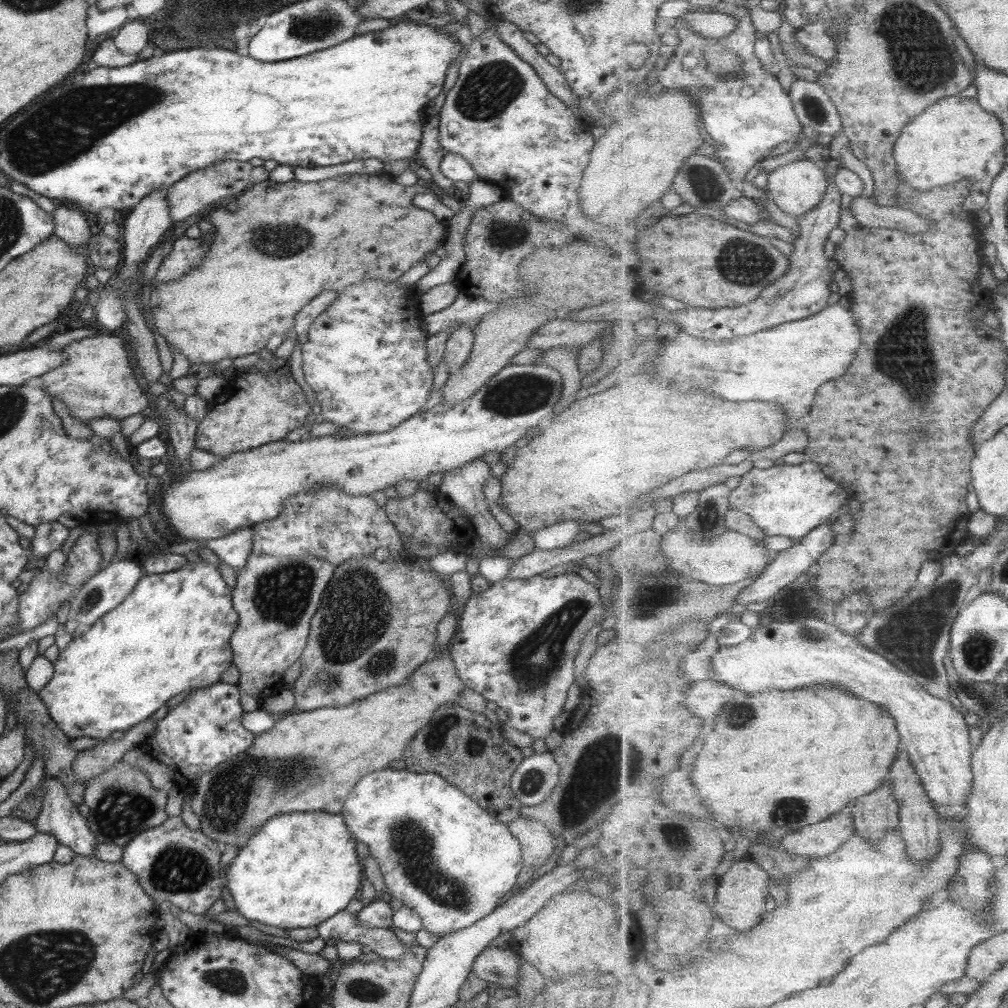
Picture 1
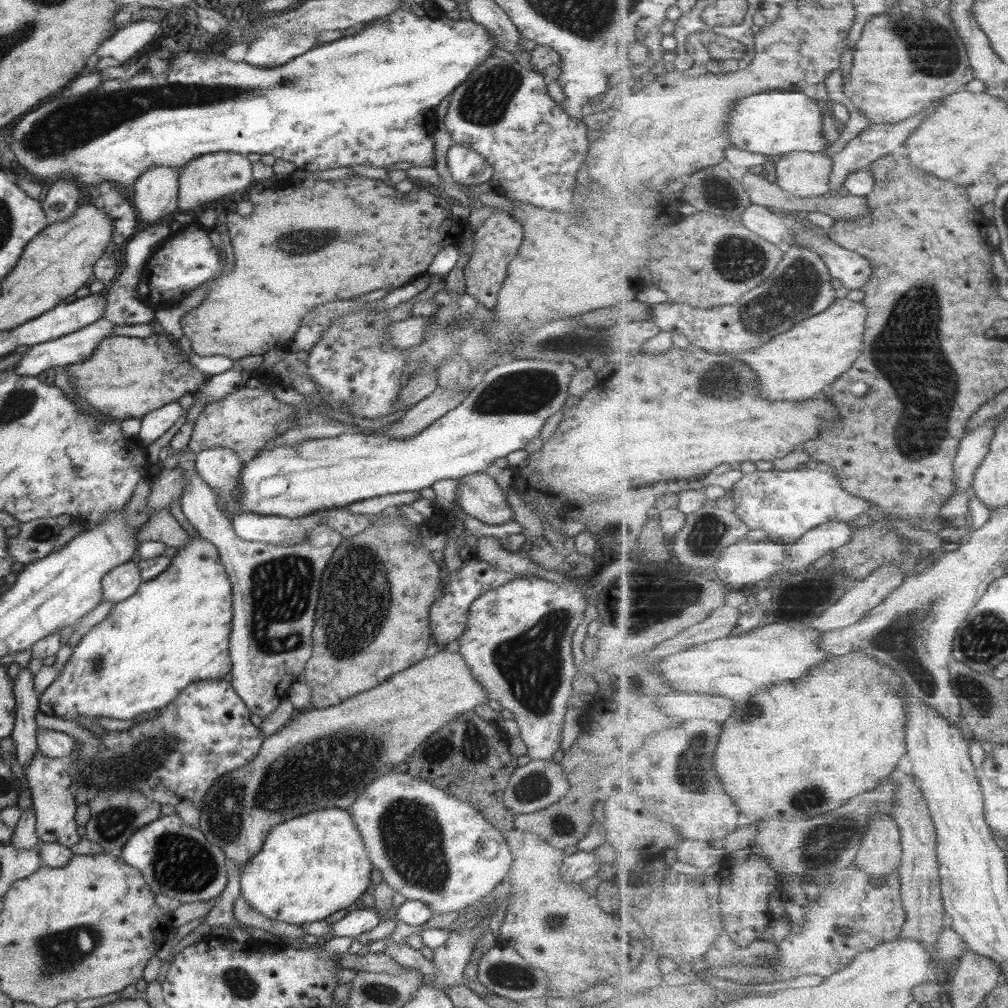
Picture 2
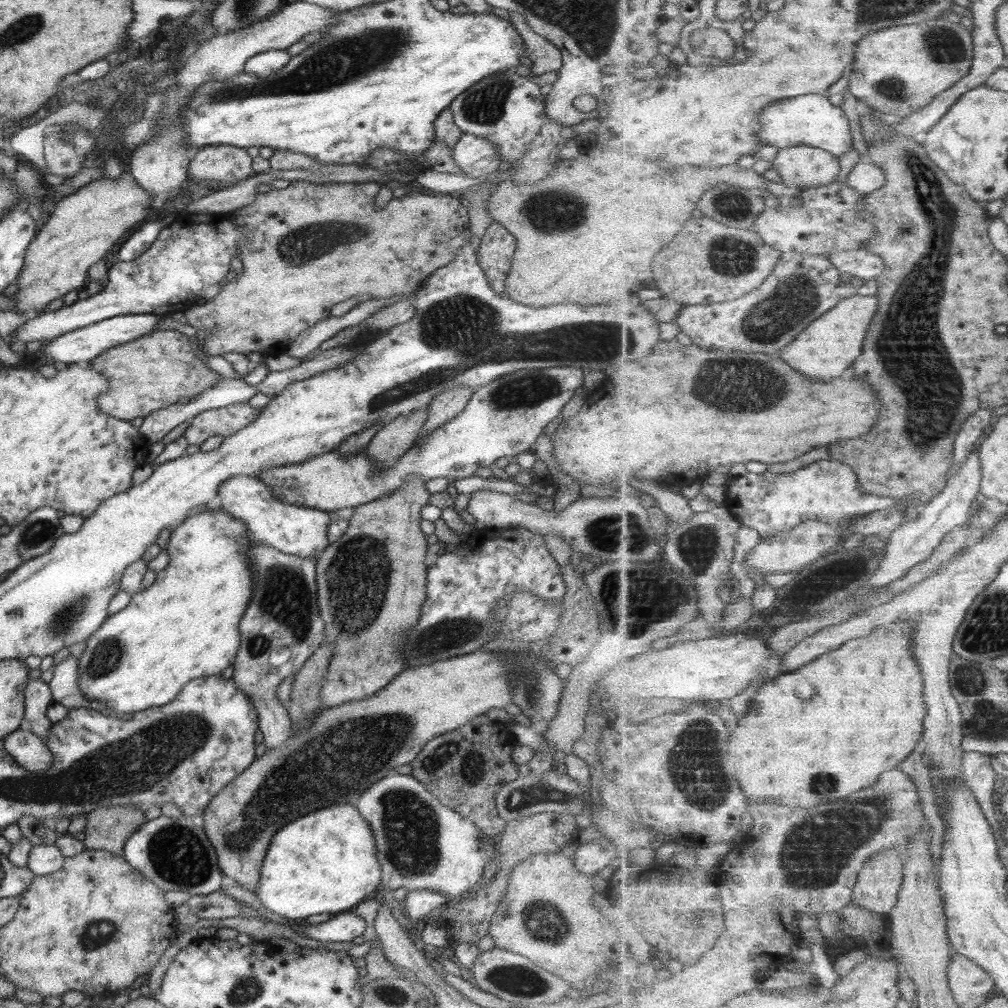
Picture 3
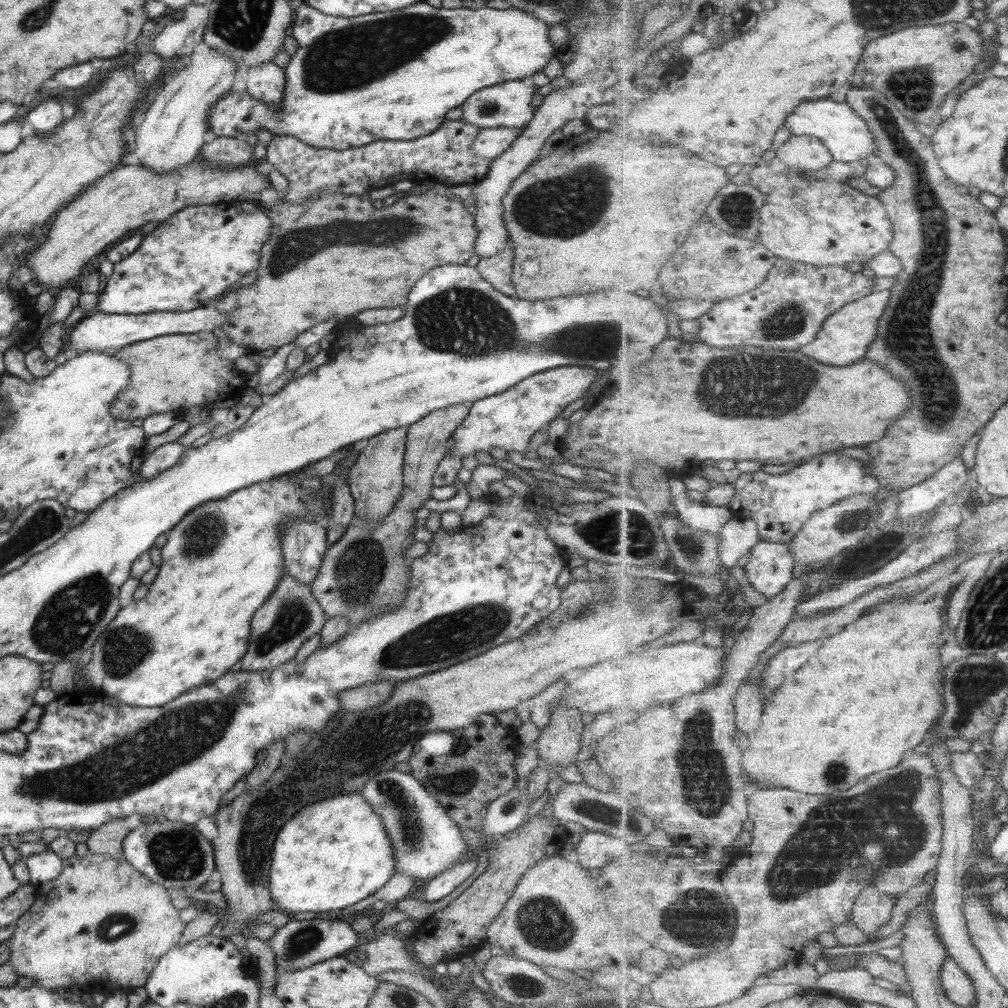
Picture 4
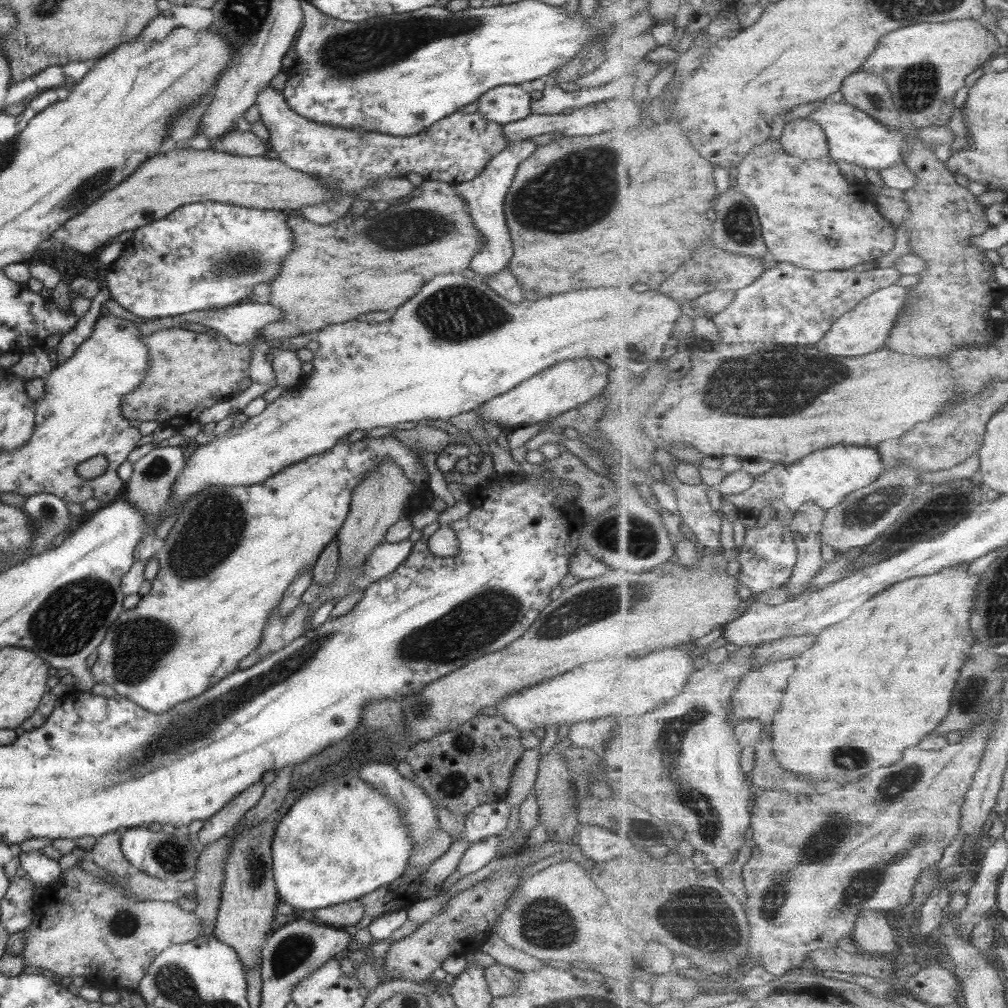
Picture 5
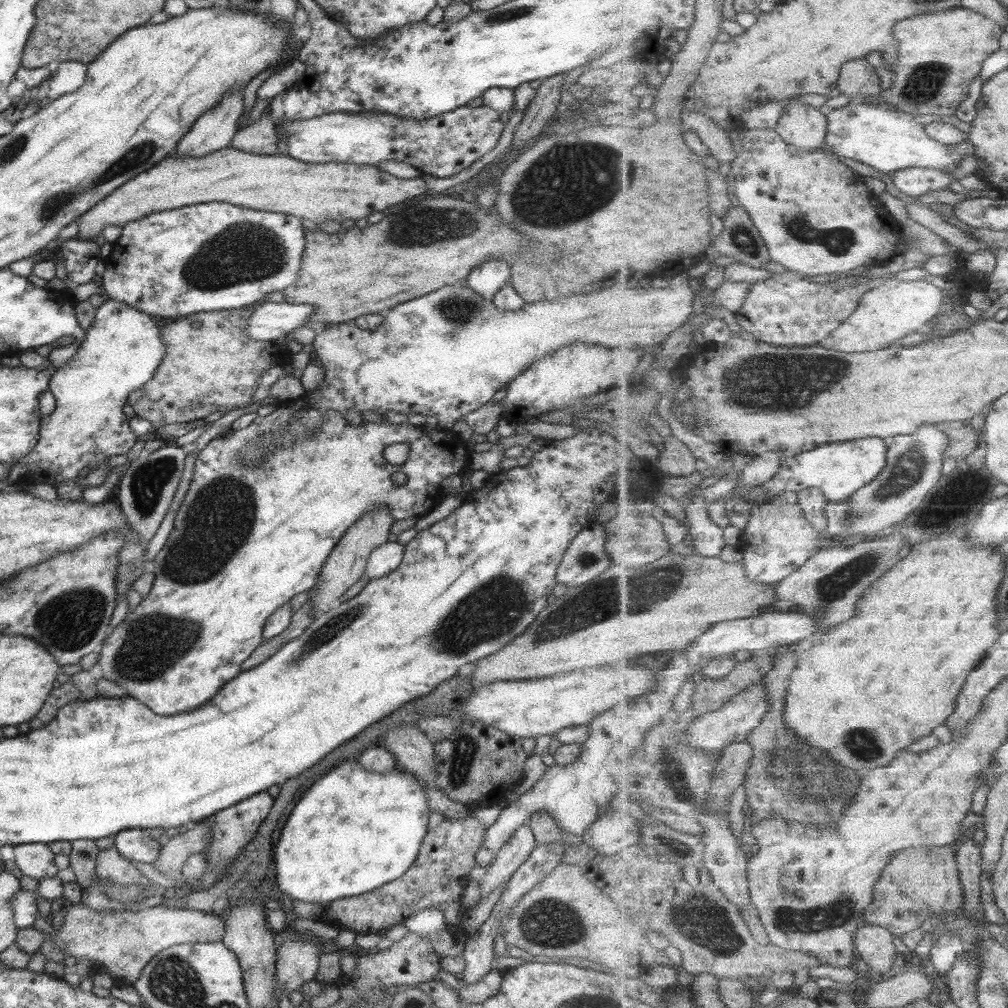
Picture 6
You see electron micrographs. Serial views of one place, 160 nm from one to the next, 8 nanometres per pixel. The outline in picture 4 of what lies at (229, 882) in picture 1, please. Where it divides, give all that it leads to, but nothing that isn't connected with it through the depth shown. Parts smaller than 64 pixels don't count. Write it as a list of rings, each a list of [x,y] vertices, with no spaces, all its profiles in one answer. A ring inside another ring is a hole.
[[[343,794],[295,812],[272,844],[268,874],[274,908],[287,914],[333,912],[364,900],[393,876],[392,844],[381,819],[359,794]]]

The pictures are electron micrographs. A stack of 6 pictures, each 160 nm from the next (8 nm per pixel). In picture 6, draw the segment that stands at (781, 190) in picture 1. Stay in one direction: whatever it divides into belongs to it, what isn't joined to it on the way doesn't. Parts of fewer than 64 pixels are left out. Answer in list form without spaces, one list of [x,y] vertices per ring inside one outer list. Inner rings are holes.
[[[789,101],[775,129],[786,143],[808,151],[817,151],[821,150],[821,144],[827,140],[828,124],[828,115],[824,109],[815,107],[813,103],[806,105],[801,101]]]

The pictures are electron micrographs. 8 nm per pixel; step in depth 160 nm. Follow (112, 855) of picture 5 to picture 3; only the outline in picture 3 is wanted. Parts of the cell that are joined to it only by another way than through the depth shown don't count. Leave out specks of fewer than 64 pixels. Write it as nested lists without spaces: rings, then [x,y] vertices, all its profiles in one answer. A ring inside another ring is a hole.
[[[102,806],[86,814],[84,846],[121,856],[125,841],[146,820],[134,806]]]

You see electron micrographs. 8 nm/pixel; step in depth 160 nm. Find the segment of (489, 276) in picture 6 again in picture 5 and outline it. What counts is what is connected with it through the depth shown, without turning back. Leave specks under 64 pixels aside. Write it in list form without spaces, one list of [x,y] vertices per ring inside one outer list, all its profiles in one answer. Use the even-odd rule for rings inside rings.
[[[526,140],[510,142],[501,152],[498,152],[471,180],[454,184],[456,193],[464,200],[472,218],[473,227],[484,238],[479,252],[471,257],[470,268],[478,280],[485,276],[493,276],[508,266],[512,257],[512,242],[506,220],[502,211],[506,190],[511,184],[517,164],[533,152],[535,143]]]

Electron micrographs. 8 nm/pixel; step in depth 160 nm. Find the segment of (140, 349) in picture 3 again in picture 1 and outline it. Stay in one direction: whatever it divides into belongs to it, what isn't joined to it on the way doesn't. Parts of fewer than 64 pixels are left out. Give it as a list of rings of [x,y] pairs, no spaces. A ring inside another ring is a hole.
[[[113,333],[71,341],[64,350],[64,363],[42,374],[40,392],[62,400],[72,418],[87,424],[91,418],[122,420],[134,414],[150,414],[153,398],[145,396],[127,362],[125,345]]]

